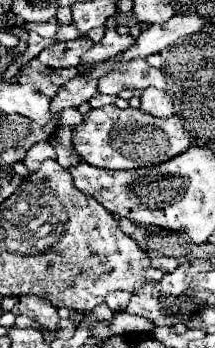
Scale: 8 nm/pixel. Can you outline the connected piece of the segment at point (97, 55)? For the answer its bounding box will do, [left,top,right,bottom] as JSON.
[79,29,135,71]

